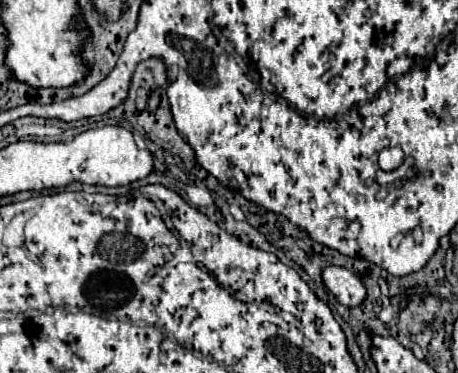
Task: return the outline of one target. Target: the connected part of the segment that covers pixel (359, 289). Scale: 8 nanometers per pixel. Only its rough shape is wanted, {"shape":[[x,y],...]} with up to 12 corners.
{"shape":[[327,266],[323,282],[343,306],[367,298],[361,278],[347,268]]}

